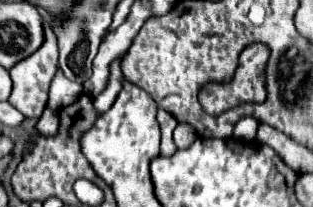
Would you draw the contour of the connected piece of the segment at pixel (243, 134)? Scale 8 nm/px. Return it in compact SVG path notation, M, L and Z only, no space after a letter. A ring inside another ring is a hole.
M244 117L244 119L234 127L234 135L232 135L232 137L238 137L240 141L254 141L256 127L258 127L258 121L256 121L256 119Z

